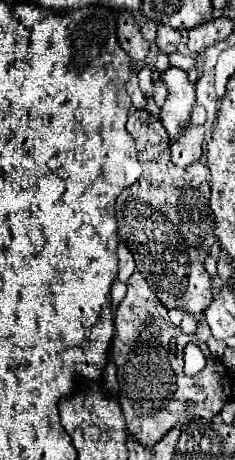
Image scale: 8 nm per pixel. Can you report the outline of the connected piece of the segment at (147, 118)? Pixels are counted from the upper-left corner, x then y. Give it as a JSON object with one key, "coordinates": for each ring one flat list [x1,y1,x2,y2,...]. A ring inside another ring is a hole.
{"coordinates":[[132,111,126,123,126,131,134,137,138,161,142,163,142,177,132,187,124,189,116,199,116,219,118,219,118,235,130,247,136,269,148,281,150,289,158,295,166,309,178,309,190,313,196,321,204,315,206,307,212,301,210,273,204,269,204,259,210,255,210,247,216,241,214,229,214,213,210,209,210,171,202,163,194,163,186,169,176,167,170,161,170,139,162,123,152,117,148,111]]}

